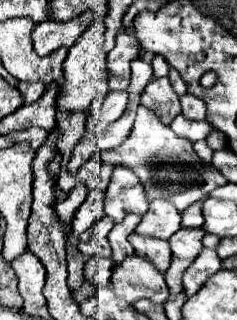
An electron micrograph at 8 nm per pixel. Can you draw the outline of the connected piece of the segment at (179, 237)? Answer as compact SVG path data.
M181 228L169 238L169 244L173 250L171 266L165 272L165 280L169 286L169 300L175 300L181 294L183 272L193 264L193 260L203 250L203 244L201 244L203 236L205 236L203 228Z

